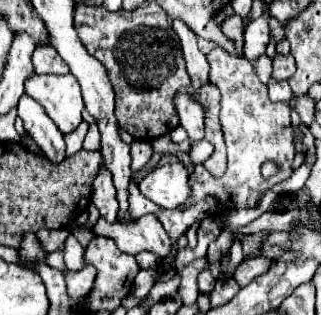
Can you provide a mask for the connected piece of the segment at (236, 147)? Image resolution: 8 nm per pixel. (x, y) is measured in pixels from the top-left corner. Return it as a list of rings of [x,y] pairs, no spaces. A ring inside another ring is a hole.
[[[212,48],[206,54],[210,64],[210,82],[216,84],[222,92],[220,100],[220,124],[224,132],[224,142],[228,148],[228,168],[222,178],[212,178],[204,172],[204,166],[196,166],[190,174],[192,196],[186,206],[204,200],[206,196],[216,198],[220,210],[226,208],[256,208],[258,198],[266,194],[266,190],[292,174],[292,158],[296,148],[292,144],[292,120],[290,120],[290,104],[274,104],[268,98],[268,88],[258,80],[252,64],[246,58],[230,56],[222,48]],[[264,162],[274,162],[280,172],[270,180],[264,180],[260,168]]]

